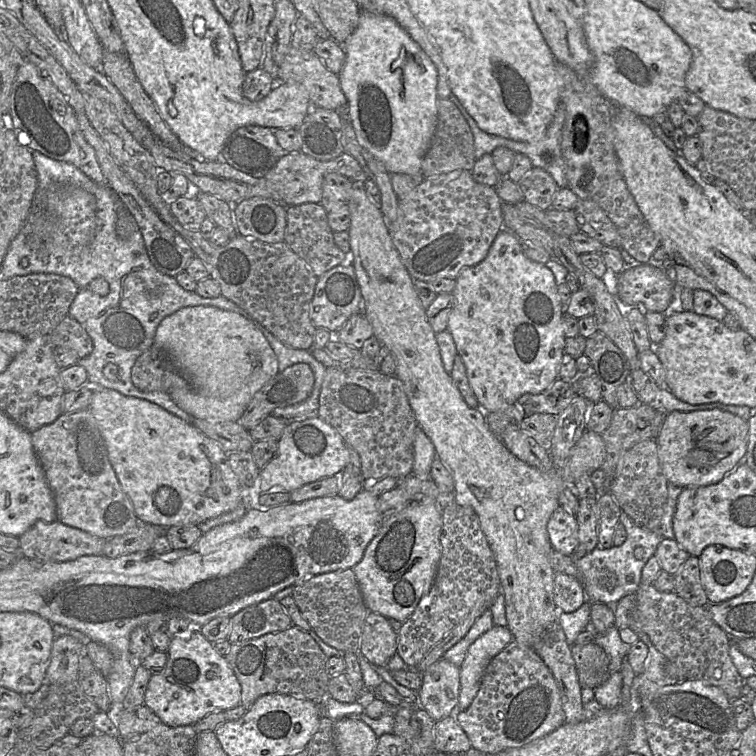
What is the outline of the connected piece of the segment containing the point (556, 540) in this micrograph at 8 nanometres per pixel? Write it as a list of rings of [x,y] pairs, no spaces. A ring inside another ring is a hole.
[[[558,507],[548,520],[547,533],[552,549],[563,555],[573,555],[579,544],[578,525],[574,515]]]

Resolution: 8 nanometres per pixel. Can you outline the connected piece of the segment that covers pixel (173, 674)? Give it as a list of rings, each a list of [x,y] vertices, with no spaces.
[[[198,631],[171,638],[165,668],[152,674],[145,693],[145,706],[168,726],[194,725],[205,716],[235,708],[241,703],[241,686],[226,659]]]

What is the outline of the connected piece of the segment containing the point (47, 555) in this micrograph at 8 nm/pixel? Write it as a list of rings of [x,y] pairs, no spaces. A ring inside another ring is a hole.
[[[37,521],[18,538],[23,555],[40,562],[66,562],[87,555],[102,555],[106,543],[106,539],[59,521]]]

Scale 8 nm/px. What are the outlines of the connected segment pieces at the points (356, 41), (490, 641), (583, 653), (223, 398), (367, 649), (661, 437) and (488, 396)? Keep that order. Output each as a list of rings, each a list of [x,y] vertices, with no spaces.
[[[362,11],[355,30],[342,46],[346,58],[338,76],[358,142],[382,162],[390,174],[421,173],[422,160],[438,119],[438,73],[434,63],[393,18],[370,12]]]
[[[493,625],[469,646],[460,666],[458,710],[469,708],[479,691],[489,662],[512,640],[513,635],[507,627]]]
[[[595,642],[586,645],[571,646],[578,680],[583,688],[595,689],[604,684],[610,677],[610,659],[605,650]]]
[[[214,306],[183,307],[165,317],[156,329],[154,345],[171,357],[179,371],[162,363],[163,391],[192,417],[210,422],[237,422],[254,395],[279,372],[277,356],[263,333],[240,314]]]
[[[368,612],[360,641],[360,653],[372,665],[385,666],[396,652],[397,635],[386,617]]]
[[[728,411],[667,413],[656,438],[661,470],[669,483],[681,488],[716,484],[743,461],[748,435],[748,422]]]
[[[502,228],[487,256],[480,263],[462,269],[455,280],[447,331],[463,361],[469,385],[479,405],[487,412],[497,412],[513,405],[523,394],[538,394],[549,388],[558,378],[566,339],[563,305],[553,273],[544,264],[528,259],[522,252],[520,239]]]

